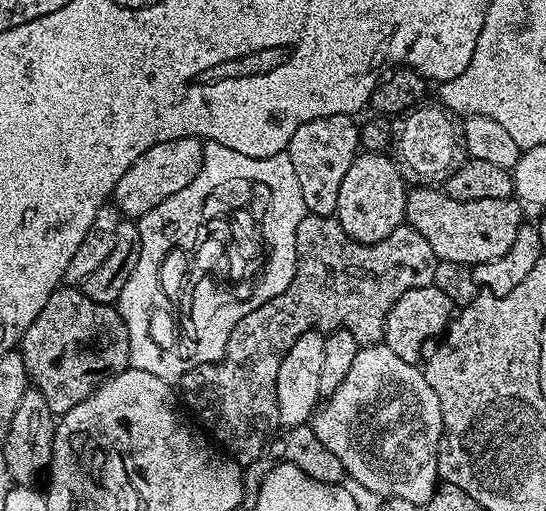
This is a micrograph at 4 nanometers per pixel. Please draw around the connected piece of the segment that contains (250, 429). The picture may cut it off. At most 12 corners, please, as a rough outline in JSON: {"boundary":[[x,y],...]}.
{"boundary":[[336,215],[295,230],[297,269],[179,396],[242,466],[278,431],[279,362],[300,336],[385,339],[438,279],[408,223],[360,244]]}

